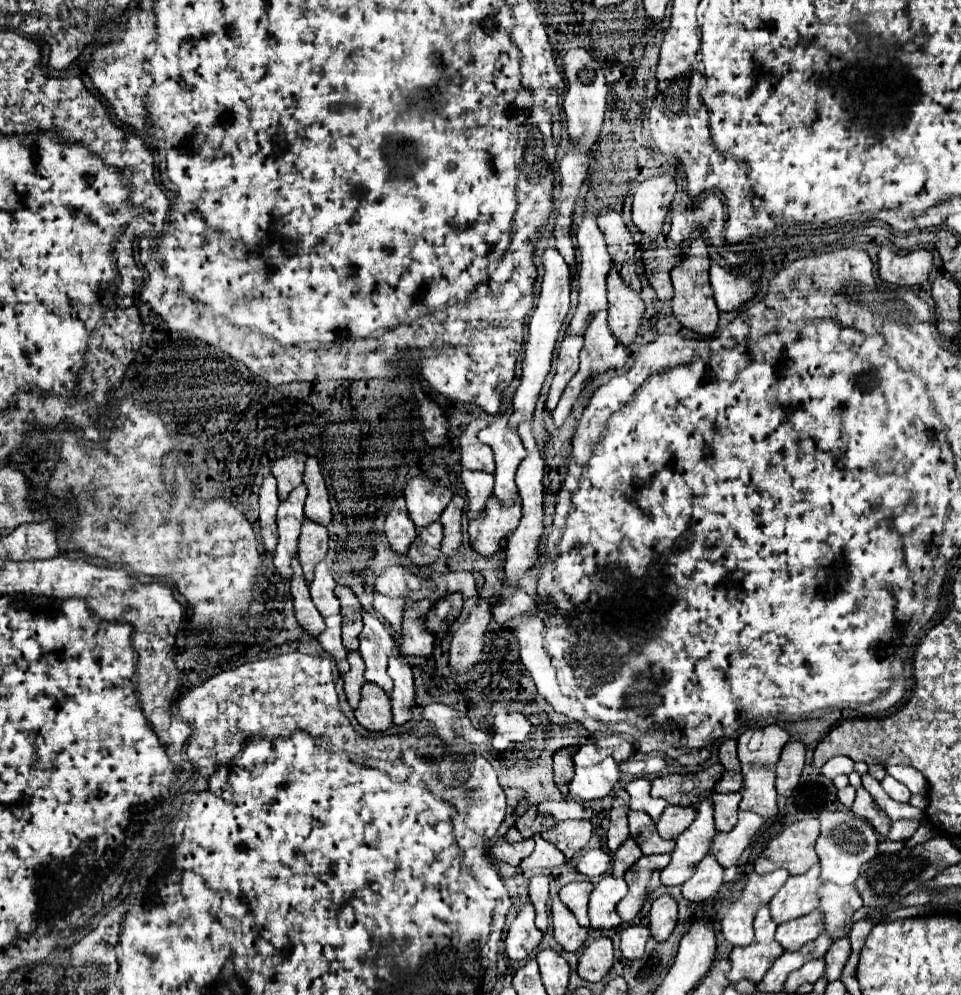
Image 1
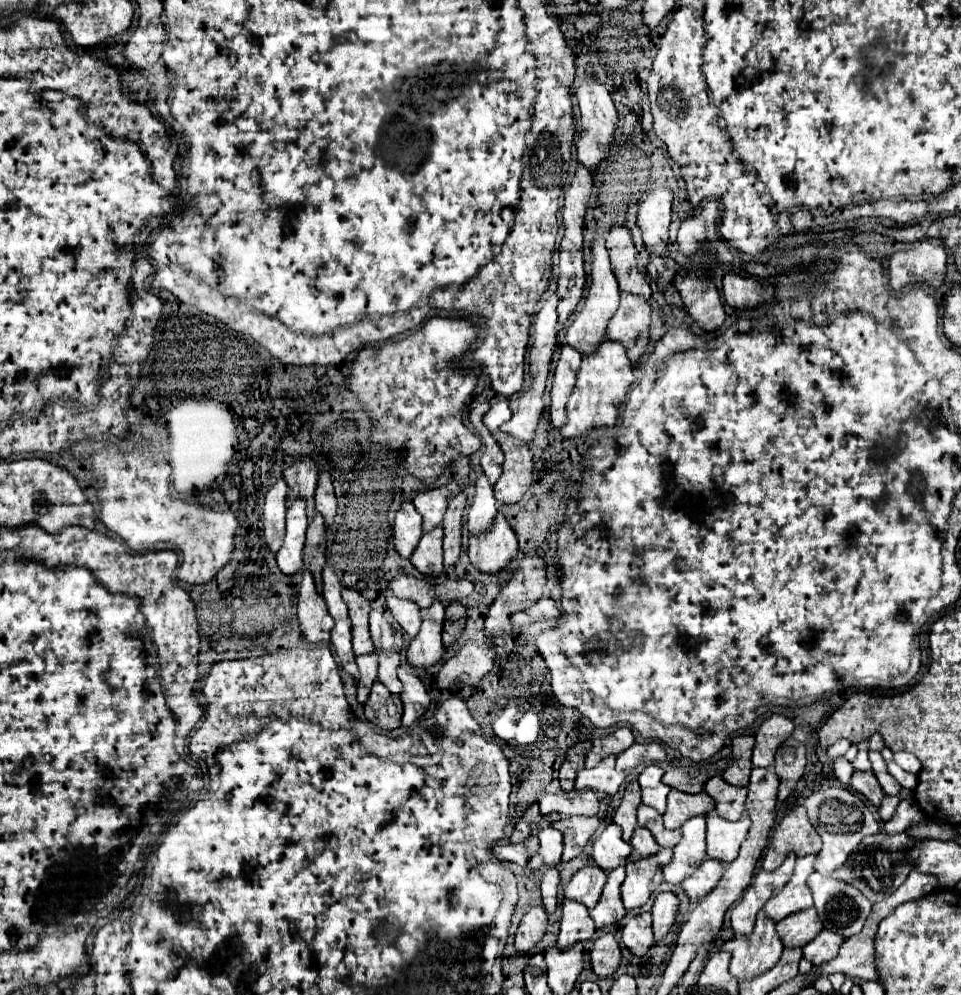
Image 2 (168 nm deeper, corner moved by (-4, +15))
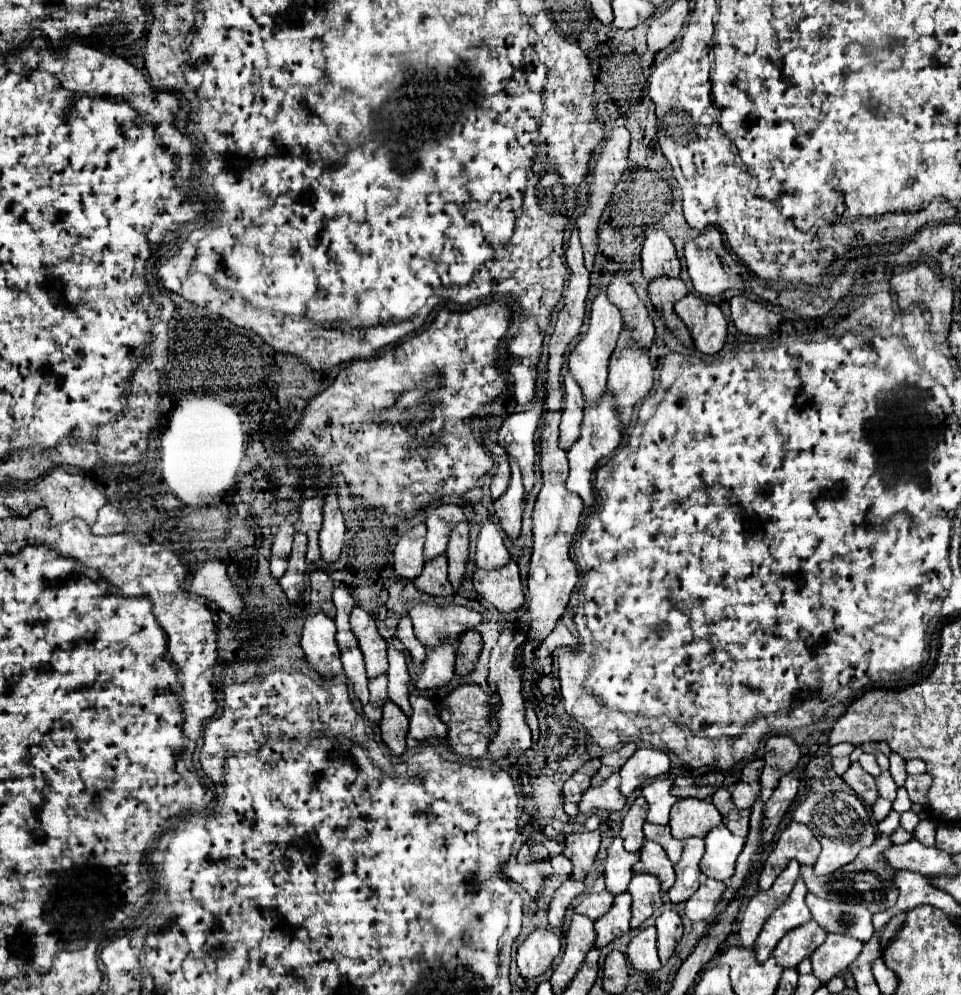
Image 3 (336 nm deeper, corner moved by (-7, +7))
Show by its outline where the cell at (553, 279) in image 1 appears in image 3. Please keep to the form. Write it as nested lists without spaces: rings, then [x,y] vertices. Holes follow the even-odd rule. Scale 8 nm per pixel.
[[[535,399],[531,409],[505,417],[499,429],[499,445],[515,457],[523,473],[523,485],[529,493],[533,489],[533,465],[535,465],[535,431],[543,415],[545,399]]]

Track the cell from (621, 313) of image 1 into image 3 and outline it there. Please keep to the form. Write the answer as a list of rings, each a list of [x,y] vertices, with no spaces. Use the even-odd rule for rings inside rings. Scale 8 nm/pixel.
[[[629,327],[621,331],[617,347],[611,355],[607,387],[615,389],[619,407],[623,409],[623,425],[627,427],[633,411],[631,407],[639,403],[653,387],[653,367],[647,349],[633,339],[633,331]]]

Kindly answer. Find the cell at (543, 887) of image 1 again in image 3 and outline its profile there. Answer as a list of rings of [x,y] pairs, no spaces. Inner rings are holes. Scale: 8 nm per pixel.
[[[569,877],[567,881],[561,883],[561,887],[555,891],[551,903],[549,903],[549,923],[553,927],[559,927],[563,925],[563,919],[565,919],[565,911],[567,907],[575,901],[577,895],[581,895],[585,891],[585,885],[583,881],[577,881],[573,877]]]

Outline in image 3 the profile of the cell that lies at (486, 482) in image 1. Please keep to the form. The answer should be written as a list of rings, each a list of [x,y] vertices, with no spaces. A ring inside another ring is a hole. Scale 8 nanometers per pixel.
[[[487,521],[481,525],[477,535],[477,551],[475,551],[475,563],[479,567],[499,567],[509,561],[509,551],[505,547],[503,535],[497,529],[495,521]]]

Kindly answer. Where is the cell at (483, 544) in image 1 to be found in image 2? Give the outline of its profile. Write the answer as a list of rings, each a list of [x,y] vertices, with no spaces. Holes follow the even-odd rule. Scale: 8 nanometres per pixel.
[[[504,513],[496,515],[492,529],[484,535],[470,535],[468,557],[470,563],[482,573],[502,571],[518,555],[518,541],[512,527],[506,523]]]

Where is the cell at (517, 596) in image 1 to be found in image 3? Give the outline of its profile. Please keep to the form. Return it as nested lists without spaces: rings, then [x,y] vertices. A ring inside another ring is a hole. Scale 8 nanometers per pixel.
[[[559,621],[559,625],[547,635],[547,639],[541,641],[541,647],[547,651],[547,653],[553,653],[557,647],[577,647],[579,641],[577,637],[571,635],[571,631]]]

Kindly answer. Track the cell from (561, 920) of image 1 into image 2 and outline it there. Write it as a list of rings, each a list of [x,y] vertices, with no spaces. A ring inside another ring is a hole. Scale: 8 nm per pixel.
[[[564,899],[556,947],[568,949],[578,941],[588,941],[588,939],[592,939],[594,931],[596,931],[596,927],[594,927],[592,917],[588,915],[588,909],[576,901]]]

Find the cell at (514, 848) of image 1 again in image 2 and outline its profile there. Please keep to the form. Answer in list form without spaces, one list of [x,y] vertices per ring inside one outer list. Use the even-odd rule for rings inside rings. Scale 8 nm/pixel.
[[[530,837],[528,841],[518,843],[518,845],[514,845],[514,843],[500,843],[500,845],[494,847],[494,857],[498,861],[516,863],[520,867],[526,867],[528,859],[536,853],[538,847],[540,847],[538,845],[538,837]]]

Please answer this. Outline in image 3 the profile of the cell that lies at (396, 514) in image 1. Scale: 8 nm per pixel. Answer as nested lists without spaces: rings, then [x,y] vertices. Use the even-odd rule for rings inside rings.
[[[423,523],[411,527],[397,541],[397,547],[393,551],[393,555],[395,555],[393,567],[399,577],[405,577],[405,579],[419,577],[419,573],[423,569],[423,561],[425,561],[423,541],[425,541],[425,525]]]

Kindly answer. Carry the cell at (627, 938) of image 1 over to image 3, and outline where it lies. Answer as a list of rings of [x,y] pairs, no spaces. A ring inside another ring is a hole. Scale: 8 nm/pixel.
[[[645,927],[635,935],[627,947],[627,957],[637,971],[657,971],[661,961],[657,957],[657,931],[655,927]]]

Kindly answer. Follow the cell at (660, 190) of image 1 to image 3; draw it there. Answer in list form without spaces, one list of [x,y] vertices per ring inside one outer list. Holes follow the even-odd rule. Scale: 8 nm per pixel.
[[[655,225],[647,229],[643,251],[641,251],[643,275],[651,281],[655,277],[679,277],[681,263],[675,255],[675,247],[663,227]]]

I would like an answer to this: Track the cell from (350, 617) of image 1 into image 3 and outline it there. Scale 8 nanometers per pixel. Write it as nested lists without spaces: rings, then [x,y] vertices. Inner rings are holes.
[[[353,607],[351,629],[355,631],[359,649],[363,651],[363,657],[365,657],[367,677],[377,677],[379,673],[385,673],[387,671],[387,645],[385,645],[385,639],[379,635],[373,617],[361,607]]]

